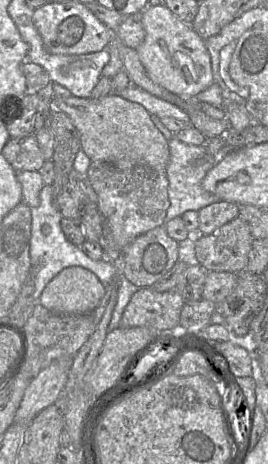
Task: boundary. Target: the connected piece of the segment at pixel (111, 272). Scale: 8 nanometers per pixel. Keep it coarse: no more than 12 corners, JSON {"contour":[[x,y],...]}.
{"contour":[[53,187],[31,208],[30,277],[35,304],[64,268],[80,266],[105,288],[117,268],[69,242]]}

